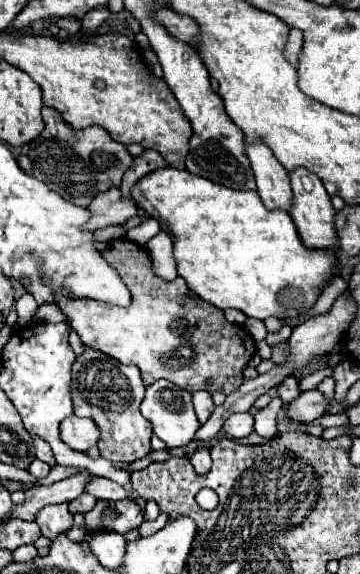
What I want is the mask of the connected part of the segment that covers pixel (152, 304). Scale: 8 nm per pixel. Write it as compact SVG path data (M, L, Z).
M127 238L113 240L111 250L103 252L103 256L125 278L133 296L131 306L121 308L95 300L71 300L61 290L55 296L57 306L85 346L91 346L121 364L135 364L141 370L145 384L167 378L189 392L221 390L225 394L231 394L243 384L243 370L257 352L253 336L243 326L227 322L223 310L217 306L191 298L183 278L165 282L155 276L147 250L135 242Z

